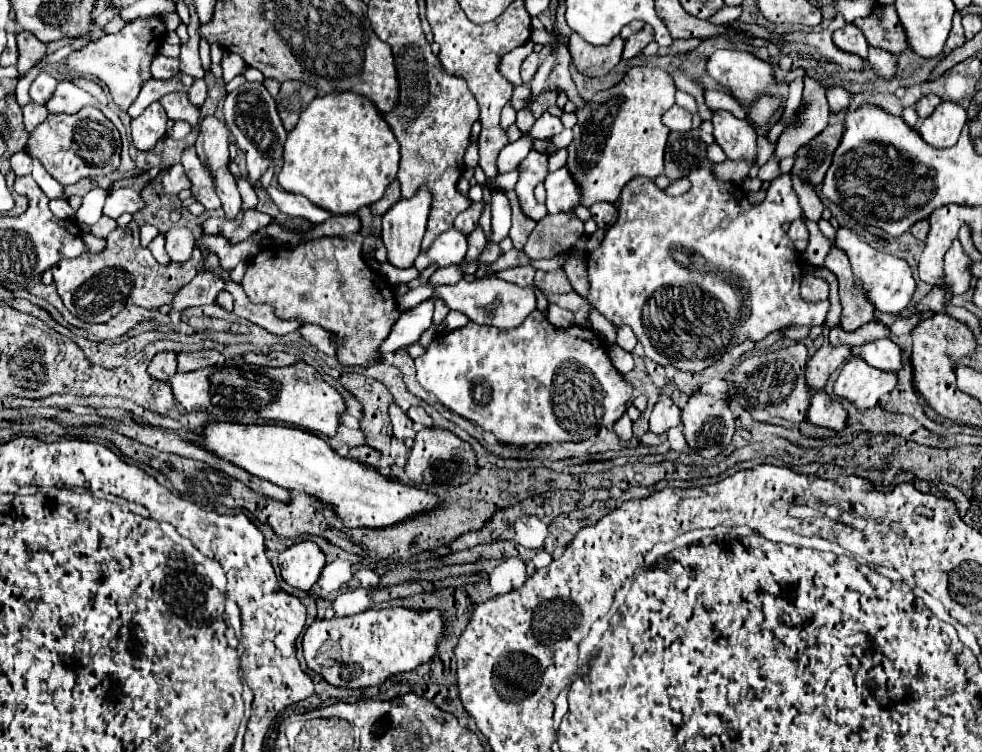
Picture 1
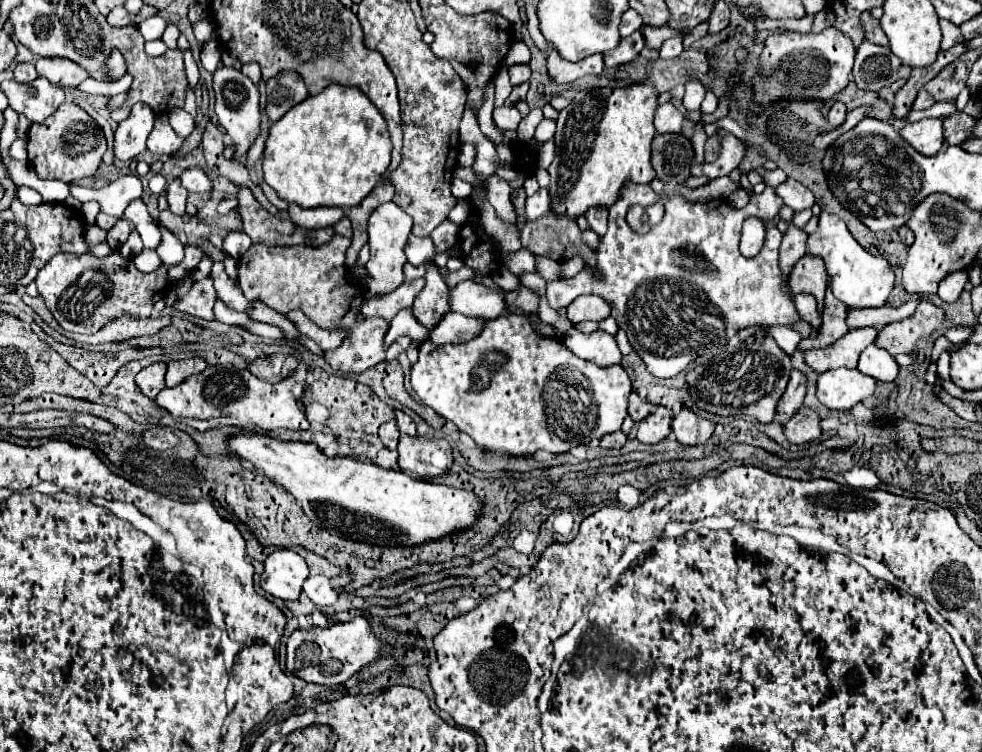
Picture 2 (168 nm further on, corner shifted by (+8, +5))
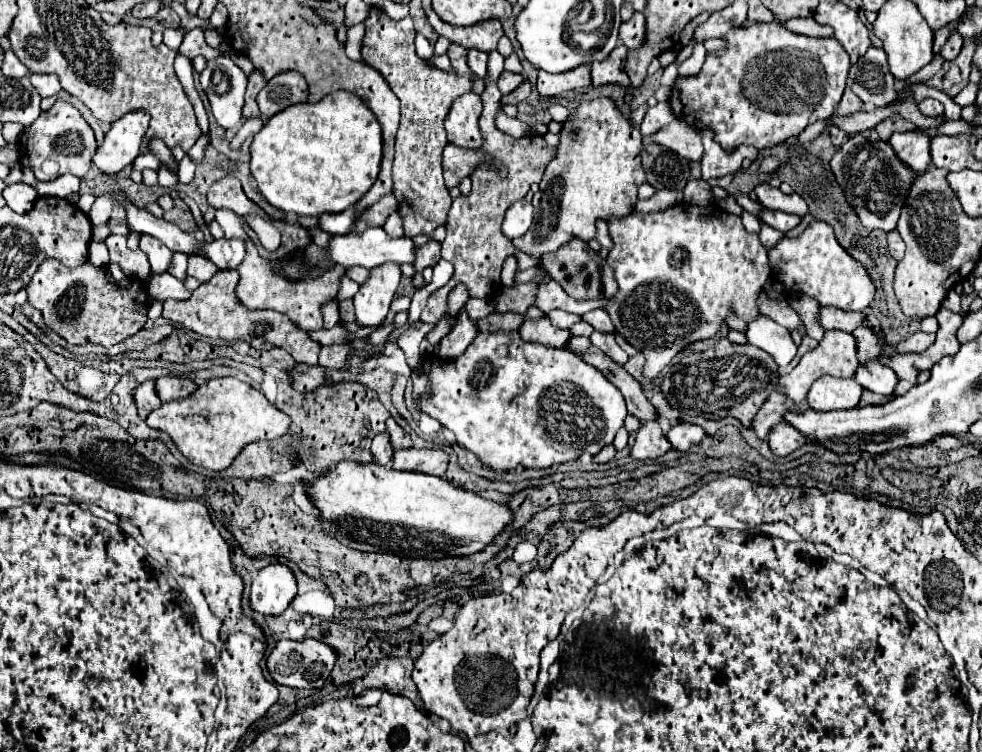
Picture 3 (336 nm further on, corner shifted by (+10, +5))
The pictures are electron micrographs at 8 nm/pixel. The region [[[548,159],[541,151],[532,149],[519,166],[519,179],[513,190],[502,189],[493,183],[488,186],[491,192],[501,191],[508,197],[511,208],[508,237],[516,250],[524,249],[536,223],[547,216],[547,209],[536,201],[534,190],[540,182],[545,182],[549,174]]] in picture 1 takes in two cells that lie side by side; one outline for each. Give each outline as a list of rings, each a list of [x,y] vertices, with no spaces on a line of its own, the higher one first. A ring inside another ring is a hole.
[[[530,150],[519,166],[519,179],[513,189],[517,195],[521,213],[532,219],[534,223],[547,216],[547,209],[545,209],[545,205],[536,201],[534,190],[540,182],[545,182],[546,176],[549,174],[548,159],[541,151]]]
[[[490,184],[488,186],[491,192],[501,191],[509,200],[509,206],[511,208],[511,227],[508,233],[508,237],[512,240],[512,246],[516,250],[523,250],[524,244],[528,240],[532,229],[536,227],[536,223],[532,219],[525,217],[524,213],[521,213],[519,203],[517,203],[517,195],[514,190],[502,189],[502,187],[496,186],[496,184]]]

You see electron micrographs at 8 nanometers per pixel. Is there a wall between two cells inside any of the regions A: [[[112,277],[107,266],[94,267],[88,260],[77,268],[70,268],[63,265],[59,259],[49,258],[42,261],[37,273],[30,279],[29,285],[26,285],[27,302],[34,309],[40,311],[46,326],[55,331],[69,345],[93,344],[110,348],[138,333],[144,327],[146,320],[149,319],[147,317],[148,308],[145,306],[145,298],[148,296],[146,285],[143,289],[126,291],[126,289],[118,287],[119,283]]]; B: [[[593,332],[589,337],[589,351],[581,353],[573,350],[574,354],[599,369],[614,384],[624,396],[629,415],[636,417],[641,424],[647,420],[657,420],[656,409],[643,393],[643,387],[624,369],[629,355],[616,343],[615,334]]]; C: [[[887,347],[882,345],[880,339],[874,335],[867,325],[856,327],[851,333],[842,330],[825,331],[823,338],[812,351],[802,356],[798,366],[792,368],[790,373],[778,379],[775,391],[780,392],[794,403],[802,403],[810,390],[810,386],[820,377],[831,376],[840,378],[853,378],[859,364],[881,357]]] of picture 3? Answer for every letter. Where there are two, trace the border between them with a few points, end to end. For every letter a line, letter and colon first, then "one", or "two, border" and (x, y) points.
A: one
B: two, border (591, 345), (597, 346), (623, 367)
C: two, border (851, 334), (856, 342), (856, 357), (859, 363)

